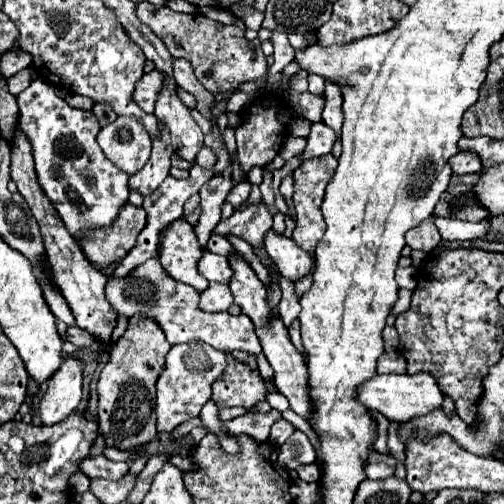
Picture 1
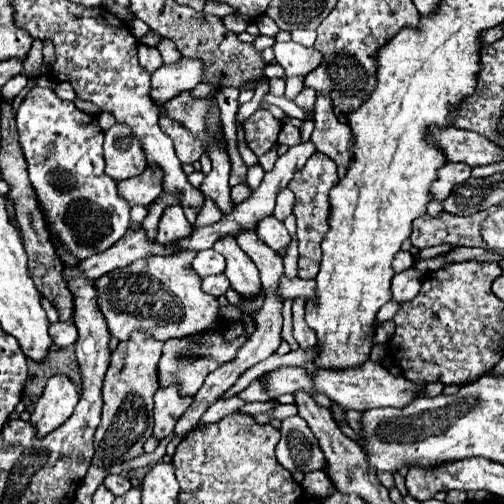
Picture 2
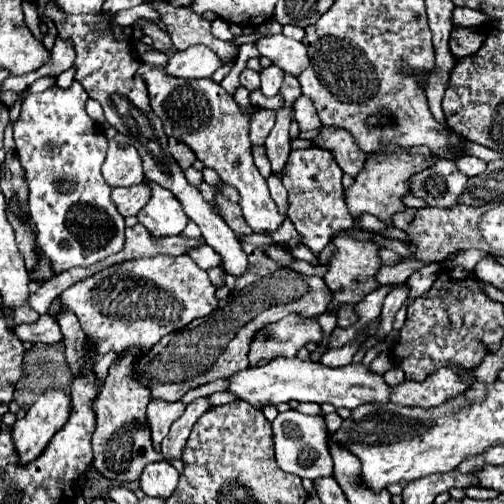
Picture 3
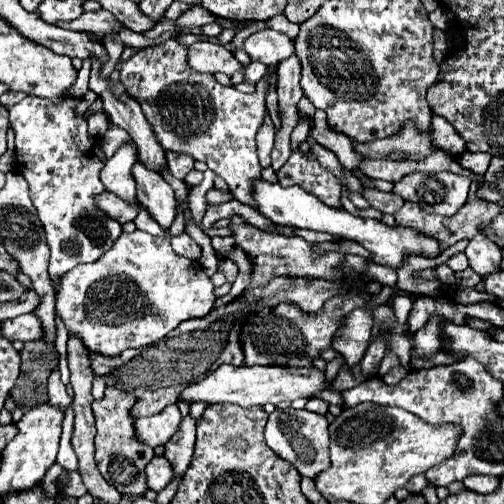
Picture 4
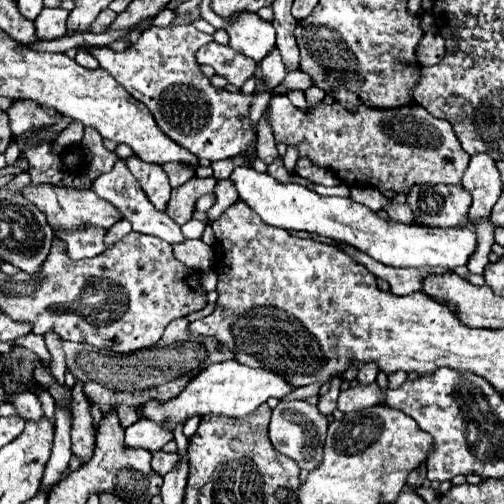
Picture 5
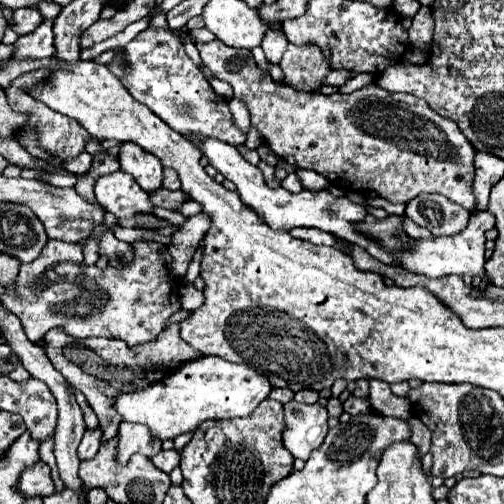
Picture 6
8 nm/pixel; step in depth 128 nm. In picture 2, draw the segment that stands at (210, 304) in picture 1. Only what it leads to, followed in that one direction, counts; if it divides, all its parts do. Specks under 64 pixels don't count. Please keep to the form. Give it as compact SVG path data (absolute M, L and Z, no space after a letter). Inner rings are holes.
M218 274L218 276L212 276L212 278L204 278L202 290L212 294L212 296L222 296L222 294L226 294L228 286L230 286L228 278L224 274Z

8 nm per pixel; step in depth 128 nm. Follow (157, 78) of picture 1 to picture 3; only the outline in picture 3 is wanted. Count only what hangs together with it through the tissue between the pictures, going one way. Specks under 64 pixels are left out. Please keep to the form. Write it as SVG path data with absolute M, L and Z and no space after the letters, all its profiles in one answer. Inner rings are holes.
M192 46L176 52L166 66L166 72L180 78L210 78L224 62L204 46Z

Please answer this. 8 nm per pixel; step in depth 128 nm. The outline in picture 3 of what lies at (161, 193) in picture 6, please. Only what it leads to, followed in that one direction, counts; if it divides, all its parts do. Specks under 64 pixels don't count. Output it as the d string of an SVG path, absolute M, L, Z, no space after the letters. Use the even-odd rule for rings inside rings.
M150 256L150 258L128 260L122 264L108 266L98 274L72 284L62 292L62 306L78 316L82 330L92 340L92 346L96 348L98 354L108 354L108 352L120 354L128 348L150 350L162 336L182 330L194 318L208 316L218 304L214 292L216 286L210 282L208 274L200 270L190 260L190 256Z

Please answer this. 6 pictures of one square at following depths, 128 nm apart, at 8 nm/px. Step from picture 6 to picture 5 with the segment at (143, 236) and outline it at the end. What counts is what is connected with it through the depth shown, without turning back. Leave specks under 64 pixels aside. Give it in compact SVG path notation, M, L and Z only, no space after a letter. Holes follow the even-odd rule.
M184 240L184 244L176 244L176 256L190 268L210 270L216 262L216 254L212 246L206 246L202 240Z

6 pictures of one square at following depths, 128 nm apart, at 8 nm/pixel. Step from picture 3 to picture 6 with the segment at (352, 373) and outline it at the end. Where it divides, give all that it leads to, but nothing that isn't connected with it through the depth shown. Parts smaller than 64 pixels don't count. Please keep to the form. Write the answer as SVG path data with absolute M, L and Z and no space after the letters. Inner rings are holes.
M200 356L174 368L168 376L136 392L120 392L114 400L116 412L124 422L148 426L154 438L174 440L180 434L194 432L206 420L224 420L248 416L270 392L264 376L246 364L232 364L220 356Z

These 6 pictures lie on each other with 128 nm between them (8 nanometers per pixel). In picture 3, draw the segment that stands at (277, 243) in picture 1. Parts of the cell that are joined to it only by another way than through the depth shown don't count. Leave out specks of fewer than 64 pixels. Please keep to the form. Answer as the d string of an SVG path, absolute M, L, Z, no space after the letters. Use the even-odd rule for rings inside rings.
M140 62L140 78L144 78L146 82L146 88L148 88L148 96L150 96L150 106L152 106L152 112L162 120L164 124L164 132L166 136L172 136L180 142L184 142L188 148L192 148L192 152L196 154L196 158L216 170L222 178L224 184L230 184L234 186L238 192L240 192L240 208L242 208L242 214L244 214L244 220L248 222L248 226L254 230L254 232L262 232L262 230L276 230L284 216L278 212L278 206L274 204L270 192L268 192L268 186L266 186L266 180L262 178L262 174L258 172L258 168L254 166L254 158L252 158L252 142L250 142L250 120L252 120L252 112L254 108L250 110L242 110L234 96L230 96L220 84L216 84L212 78L200 78L200 80L180 80L180 78L174 78L174 76L168 76L166 68L164 66L152 66L152 64L146 64L146 62Z

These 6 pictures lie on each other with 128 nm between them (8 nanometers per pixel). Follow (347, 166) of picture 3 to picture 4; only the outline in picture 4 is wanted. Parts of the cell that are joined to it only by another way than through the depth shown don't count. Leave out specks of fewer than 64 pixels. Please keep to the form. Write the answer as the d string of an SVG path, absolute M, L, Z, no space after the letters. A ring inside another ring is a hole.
M362 182L362 184L366 188L364 196L368 198L372 208L378 208L384 214L396 214L404 206L404 200L400 196L396 196L392 192L380 192L372 184L368 184L368 182Z

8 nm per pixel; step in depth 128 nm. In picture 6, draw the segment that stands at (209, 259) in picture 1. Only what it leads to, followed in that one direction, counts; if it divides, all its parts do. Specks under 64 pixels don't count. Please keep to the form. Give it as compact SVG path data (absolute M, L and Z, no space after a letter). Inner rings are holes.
M122 170L100 176L94 184L94 194L98 204L116 218L132 218L138 212L154 212L154 204L148 200L148 194Z

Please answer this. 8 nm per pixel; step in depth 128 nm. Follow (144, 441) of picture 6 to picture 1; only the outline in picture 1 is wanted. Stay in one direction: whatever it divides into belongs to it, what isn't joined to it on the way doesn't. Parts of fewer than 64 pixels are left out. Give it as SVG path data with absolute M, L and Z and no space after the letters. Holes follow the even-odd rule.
M188 342L176 344L170 348L166 356L166 370L160 374L156 382L156 426L158 432L172 432L178 424L194 418L200 414L202 406L212 396L212 382L224 372L226 368L226 354L212 348L210 344ZM206 368L206 370L196 370Z

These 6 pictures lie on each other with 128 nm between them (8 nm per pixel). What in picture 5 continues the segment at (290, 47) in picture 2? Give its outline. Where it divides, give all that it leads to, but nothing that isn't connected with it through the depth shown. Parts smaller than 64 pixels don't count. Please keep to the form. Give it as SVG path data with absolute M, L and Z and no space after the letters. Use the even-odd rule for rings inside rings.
M238 12L228 16L224 30L230 38L230 48L256 62L260 62L276 44L272 24L262 20L256 12Z

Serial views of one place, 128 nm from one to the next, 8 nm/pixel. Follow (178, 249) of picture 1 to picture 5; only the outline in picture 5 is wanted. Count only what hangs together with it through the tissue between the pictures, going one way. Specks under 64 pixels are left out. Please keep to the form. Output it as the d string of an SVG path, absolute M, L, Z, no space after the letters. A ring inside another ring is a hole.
M136 154L126 158L124 162L130 168L130 172L134 174L134 178L138 180L138 184L142 186L142 190L146 192L146 196L150 198L150 202L158 210L164 210L166 202L170 200L170 190L172 188L168 184L168 176L162 172L162 166L144 162Z

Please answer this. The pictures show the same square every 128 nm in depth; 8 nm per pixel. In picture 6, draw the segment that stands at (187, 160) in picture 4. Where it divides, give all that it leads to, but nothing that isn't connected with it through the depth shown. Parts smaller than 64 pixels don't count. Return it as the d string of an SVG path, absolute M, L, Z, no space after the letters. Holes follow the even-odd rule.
M164 168L164 180L162 180L162 188L166 190L180 190L180 180L178 174L170 168Z

